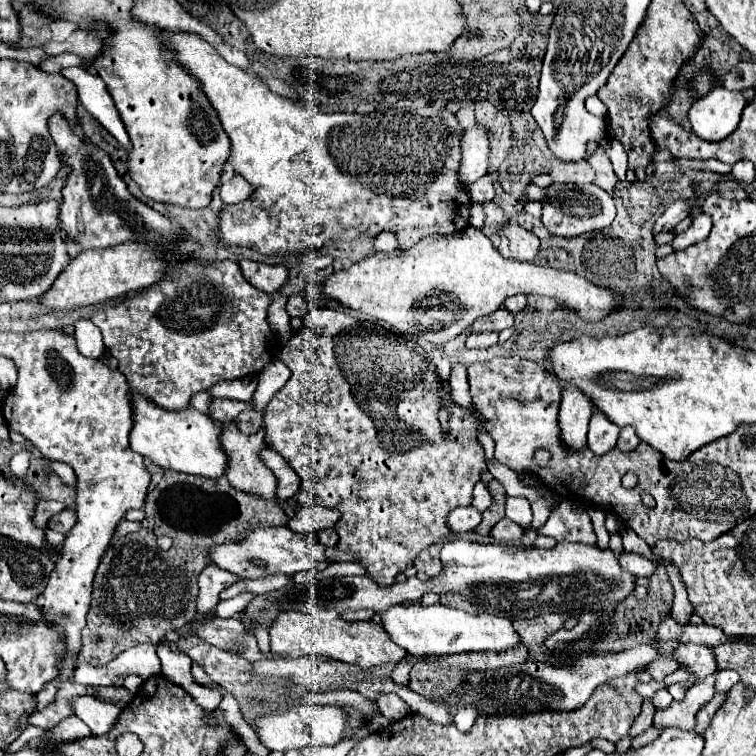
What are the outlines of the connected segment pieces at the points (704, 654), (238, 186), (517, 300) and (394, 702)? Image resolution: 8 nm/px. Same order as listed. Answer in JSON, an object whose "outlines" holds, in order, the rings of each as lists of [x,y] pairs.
{"outlines":[[[[686,643],[674,651],[674,657],[678,663],[682,663],[682,667],[696,673],[698,681],[702,677],[706,677],[706,673],[714,673],[714,669],[718,669],[716,659],[714,659],[714,651],[706,645]]],[[[234,175],[232,179],[224,181],[220,185],[220,197],[224,201],[224,205],[236,205],[236,203],[242,203],[246,199],[250,199],[250,195],[254,193],[256,189],[246,181],[242,179],[240,175]]],[[[514,295],[510,299],[504,301],[504,307],[510,311],[510,313],[522,313],[526,309],[526,295]]],[[[396,693],[382,695],[378,699],[378,707],[380,707],[380,713],[390,721],[398,721],[410,713],[410,707]]]]}

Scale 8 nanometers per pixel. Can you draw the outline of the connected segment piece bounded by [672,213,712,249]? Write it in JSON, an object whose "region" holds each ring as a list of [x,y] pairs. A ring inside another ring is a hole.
{"region":[[[700,213],[700,215],[696,215],[692,219],[692,225],[684,233],[680,233],[680,235],[674,237],[672,245],[674,245],[674,249],[686,249],[686,247],[690,247],[690,245],[694,245],[698,241],[704,241],[708,237],[710,229],[712,229],[710,215]]]}

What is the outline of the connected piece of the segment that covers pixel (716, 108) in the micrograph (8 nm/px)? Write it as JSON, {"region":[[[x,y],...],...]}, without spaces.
{"region":[[[726,87],[712,89],[692,105],[688,115],[690,125],[698,137],[722,141],[738,127],[746,103],[748,101],[740,91],[730,91]]]}

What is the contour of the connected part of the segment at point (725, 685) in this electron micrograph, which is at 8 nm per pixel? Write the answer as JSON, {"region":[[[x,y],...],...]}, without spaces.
{"region":[[[720,671],[716,677],[716,691],[728,693],[738,681],[740,681],[740,675],[736,671]]]}

